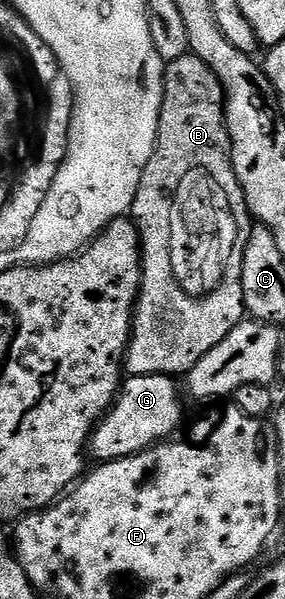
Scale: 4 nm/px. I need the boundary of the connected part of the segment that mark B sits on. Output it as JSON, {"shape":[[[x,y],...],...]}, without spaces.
{"shape":[[[192,54],[181,56],[166,64],[164,98],[160,110],[156,146],[144,170],[144,178],[140,178],[140,190],[136,190],[136,198],[129,211],[134,224],[138,227],[138,238],[142,241],[142,285],[138,288],[138,303],[134,306],[134,323],[124,361],[125,371],[132,376],[181,377],[189,372],[192,366],[196,366],[196,362],[200,362],[200,358],[204,358],[204,354],[208,354],[212,346],[219,344],[233,328],[242,323],[246,311],[241,292],[241,264],[244,262],[245,244],[231,242],[228,245],[229,248],[236,248],[228,266],[228,280],[224,286],[216,284],[216,288],[212,290],[218,292],[204,302],[188,300],[190,294],[180,290],[182,278],[178,276],[172,284],[168,276],[168,248],[177,248],[183,243],[184,229],[190,228],[190,220],[182,217],[182,212],[186,212],[190,204],[182,200],[178,208],[172,208],[172,202],[162,193],[164,181],[167,180],[170,170],[176,166],[184,166],[182,176],[194,176],[194,180],[198,180],[200,170],[218,172],[226,180],[233,180],[230,176],[230,170],[234,168],[230,157],[230,135],[226,129],[226,95],[220,86],[220,78],[216,78],[216,74],[212,74],[212,70],[208,70],[208,66],[204,66],[204,62],[200,62],[200,58]]]}

